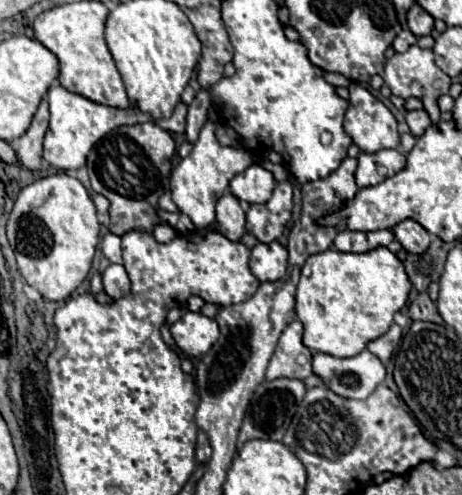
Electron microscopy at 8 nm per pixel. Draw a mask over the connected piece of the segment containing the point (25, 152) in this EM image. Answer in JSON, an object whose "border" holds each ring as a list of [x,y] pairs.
{"border":[[[43,99],[39,103],[37,113],[33,115],[31,127],[17,139],[17,157],[21,161],[23,167],[37,171],[41,169],[41,161],[43,161],[43,137],[45,131],[49,127],[49,107],[47,107],[47,99]]]}

